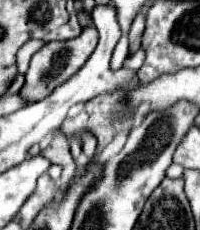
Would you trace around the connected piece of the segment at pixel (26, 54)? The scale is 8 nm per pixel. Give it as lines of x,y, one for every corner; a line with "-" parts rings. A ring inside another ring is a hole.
30,40
30,42
26,42
20,50
18,50
18,72
24,76
26,74
26,70
28,70
28,62
30,62
30,58
32,58
32,54
36,52
36,50
40,50
44,46
44,42
42,40

